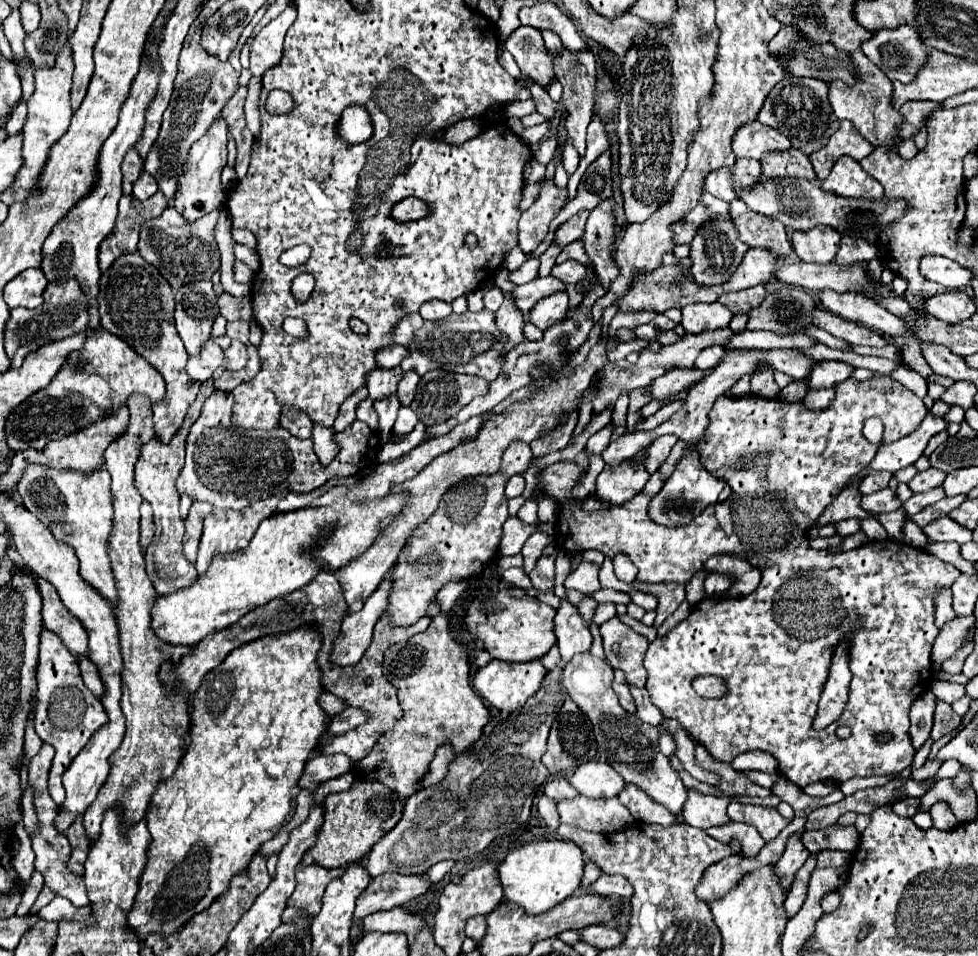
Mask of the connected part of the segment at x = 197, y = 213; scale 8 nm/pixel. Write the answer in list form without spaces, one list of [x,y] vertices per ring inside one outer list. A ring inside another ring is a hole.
[[[215,119],[211,129],[207,131],[207,135],[203,135],[189,149],[189,167],[185,167],[185,175],[181,177],[181,191],[177,191],[177,199],[173,201],[175,209],[187,223],[193,223],[193,221],[201,219],[203,215],[207,215],[215,209],[221,209],[225,205],[225,189],[223,189],[219,177],[221,177],[221,169],[227,163],[227,139],[229,139],[227,133],[229,131],[225,127],[225,121]]]

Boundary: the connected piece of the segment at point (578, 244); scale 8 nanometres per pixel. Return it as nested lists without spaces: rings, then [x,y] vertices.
[[[573,241],[573,243],[569,243],[569,245],[563,247],[561,255],[557,257],[557,263],[563,263],[563,261],[567,261],[567,259],[581,261],[583,265],[589,265],[589,263],[591,263],[589,257],[585,255],[585,245],[583,245],[583,241]]]

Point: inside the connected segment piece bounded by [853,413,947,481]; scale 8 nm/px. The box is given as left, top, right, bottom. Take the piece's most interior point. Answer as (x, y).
(895, 456)

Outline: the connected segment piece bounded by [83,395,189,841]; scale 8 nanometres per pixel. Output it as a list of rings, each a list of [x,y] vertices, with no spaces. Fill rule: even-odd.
[[[133,395],[127,401],[131,411],[131,423],[127,433],[113,441],[105,451],[105,467],[111,473],[111,491],[113,491],[113,505],[115,505],[115,529],[109,539],[109,557],[117,581],[119,591],[119,611],[117,611],[117,627],[119,627],[119,641],[121,641],[121,655],[125,661],[123,667],[123,715],[127,717],[127,733],[121,747],[111,755],[111,773],[97,793],[97,799],[87,807],[83,815],[83,827],[93,841],[97,837],[101,825],[101,811],[105,807],[113,807],[113,803],[125,803],[125,813],[129,823],[137,823],[137,819],[145,817],[151,795],[157,791],[159,783],[173,775],[183,755],[181,751],[181,735],[185,727],[189,727],[189,713],[187,713],[187,695],[175,695],[171,689],[165,695],[163,685],[157,679],[159,665],[165,659],[177,663],[187,647],[169,645],[161,641],[151,629],[151,607],[155,603],[155,589],[145,571],[145,559],[139,545],[139,505],[143,497],[135,489],[133,467],[137,463],[137,455],[141,455],[141,447],[153,439],[153,425],[151,425],[151,403],[149,399],[141,399],[141,395]]]

